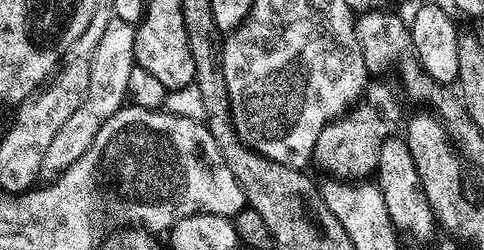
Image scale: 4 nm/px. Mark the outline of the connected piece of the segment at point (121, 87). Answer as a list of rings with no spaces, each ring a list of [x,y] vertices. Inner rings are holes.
[[[114,23],[109,32],[103,35],[94,56],[92,56],[87,94],[71,114],[67,122],[59,128],[44,156],[43,169],[46,173],[59,174],[69,167],[81,154],[88,151],[100,128],[120,109],[128,97],[131,68],[135,64],[133,46],[135,32],[131,26]]]

